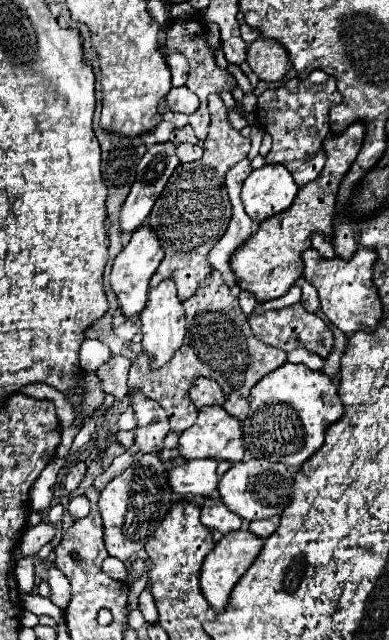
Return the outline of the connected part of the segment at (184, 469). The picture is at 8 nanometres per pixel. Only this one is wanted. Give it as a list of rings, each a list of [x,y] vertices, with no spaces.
[[[193,459],[183,465],[175,465],[167,471],[169,487],[179,495],[211,495],[219,481],[215,469],[215,459]]]

